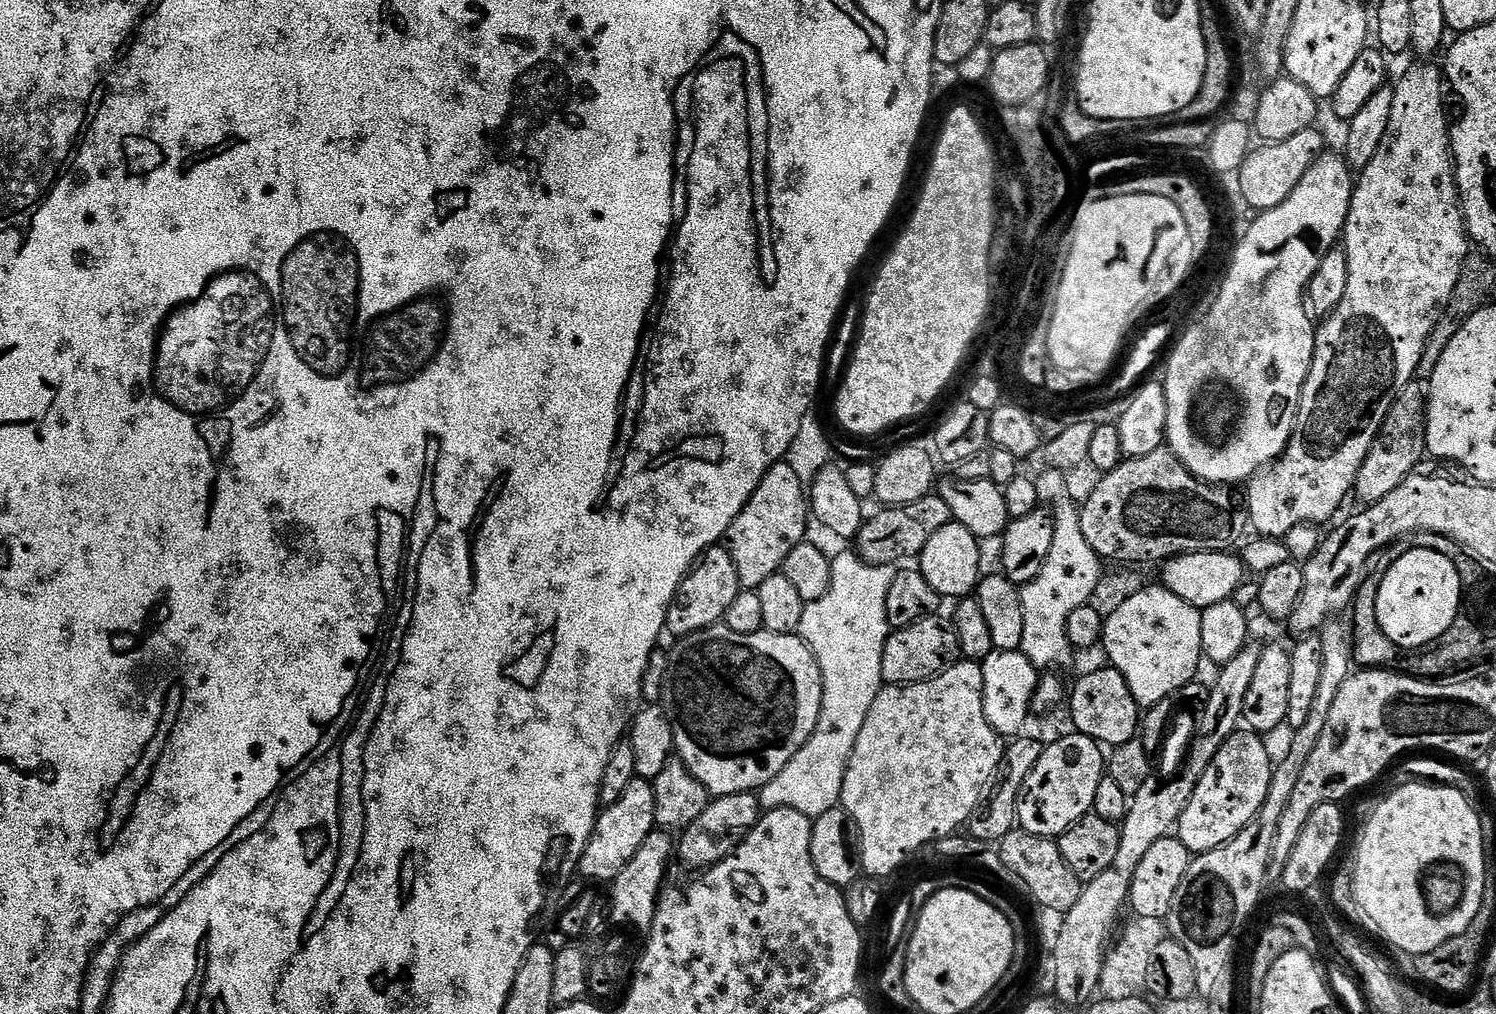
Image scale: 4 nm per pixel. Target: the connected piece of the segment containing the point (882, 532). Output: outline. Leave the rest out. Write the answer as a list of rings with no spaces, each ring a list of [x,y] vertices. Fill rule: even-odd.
[[[929,494],[913,504],[900,507],[885,507],[877,516],[869,515],[860,525],[854,537],[855,551],[859,559],[867,564],[899,565],[907,556],[919,557],[921,550],[942,526],[953,523],[950,506],[938,494]],[[860,551],[860,552],[859,552]]]

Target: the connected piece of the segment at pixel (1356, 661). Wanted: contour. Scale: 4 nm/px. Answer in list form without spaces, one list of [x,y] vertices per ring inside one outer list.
[[[1413,532],[1412,535],[1395,540],[1393,544],[1389,544],[1387,548],[1381,548],[1379,552],[1371,556],[1366,565],[1364,580],[1356,590],[1356,599],[1354,601],[1356,617],[1352,620],[1352,636],[1350,635],[1352,643],[1350,659],[1353,665],[1359,666],[1361,669],[1380,670],[1385,666],[1395,665],[1392,663],[1396,660],[1398,649],[1394,642],[1390,642],[1390,638],[1386,638],[1386,634],[1378,626],[1376,599],[1378,598],[1382,578],[1390,570],[1390,566],[1394,566],[1394,562],[1398,562],[1398,558],[1402,558],[1402,554],[1406,554],[1415,548],[1434,548],[1438,554],[1457,562],[1463,561],[1463,556],[1466,556],[1465,549],[1461,548],[1460,545],[1442,534],[1434,534],[1433,532]]]

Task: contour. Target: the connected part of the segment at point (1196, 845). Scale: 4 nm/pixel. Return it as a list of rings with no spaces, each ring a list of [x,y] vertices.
[[[1238,730],[1221,746],[1218,754],[1198,782],[1178,825],[1179,843],[1189,853],[1199,854],[1229,844],[1247,824],[1260,815],[1263,808],[1274,767],[1274,756],[1268,753],[1261,737],[1251,730]]]

